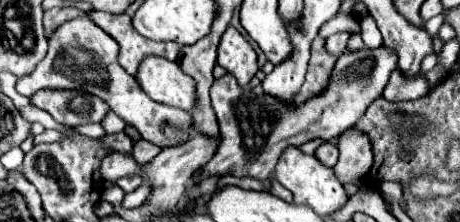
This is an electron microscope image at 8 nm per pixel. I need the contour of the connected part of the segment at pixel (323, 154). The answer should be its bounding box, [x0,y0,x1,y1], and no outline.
[314,142,338,166]

